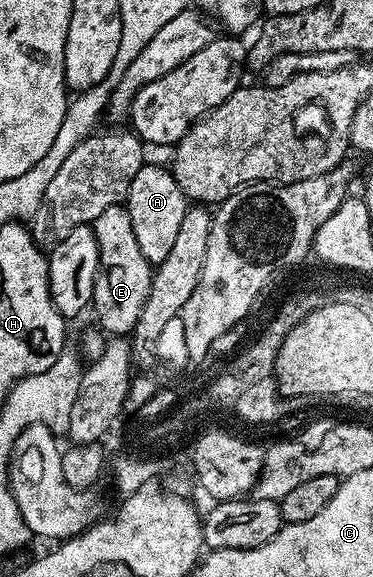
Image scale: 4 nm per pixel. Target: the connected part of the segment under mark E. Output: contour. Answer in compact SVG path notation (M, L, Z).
M125 204L108 207L108 211L96 215L92 228L98 248L98 274L92 313L98 316L96 325L103 334L126 337L133 334L140 319L140 311L144 311L144 303L150 294L152 266L148 259L144 259L144 251L140 251L136 243L136 234L132 231L132 219Z

